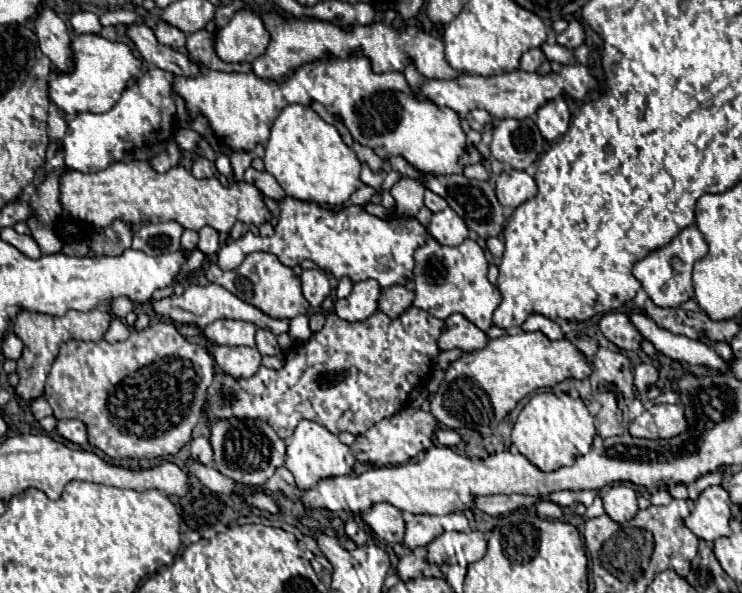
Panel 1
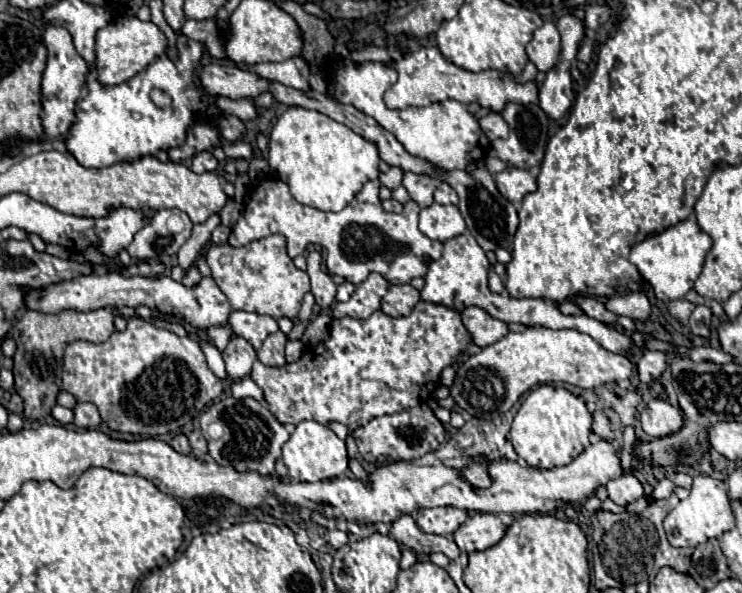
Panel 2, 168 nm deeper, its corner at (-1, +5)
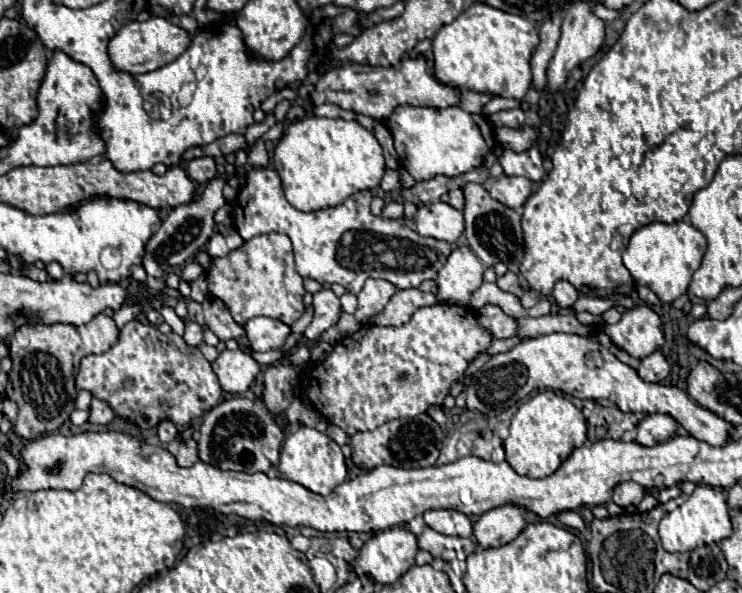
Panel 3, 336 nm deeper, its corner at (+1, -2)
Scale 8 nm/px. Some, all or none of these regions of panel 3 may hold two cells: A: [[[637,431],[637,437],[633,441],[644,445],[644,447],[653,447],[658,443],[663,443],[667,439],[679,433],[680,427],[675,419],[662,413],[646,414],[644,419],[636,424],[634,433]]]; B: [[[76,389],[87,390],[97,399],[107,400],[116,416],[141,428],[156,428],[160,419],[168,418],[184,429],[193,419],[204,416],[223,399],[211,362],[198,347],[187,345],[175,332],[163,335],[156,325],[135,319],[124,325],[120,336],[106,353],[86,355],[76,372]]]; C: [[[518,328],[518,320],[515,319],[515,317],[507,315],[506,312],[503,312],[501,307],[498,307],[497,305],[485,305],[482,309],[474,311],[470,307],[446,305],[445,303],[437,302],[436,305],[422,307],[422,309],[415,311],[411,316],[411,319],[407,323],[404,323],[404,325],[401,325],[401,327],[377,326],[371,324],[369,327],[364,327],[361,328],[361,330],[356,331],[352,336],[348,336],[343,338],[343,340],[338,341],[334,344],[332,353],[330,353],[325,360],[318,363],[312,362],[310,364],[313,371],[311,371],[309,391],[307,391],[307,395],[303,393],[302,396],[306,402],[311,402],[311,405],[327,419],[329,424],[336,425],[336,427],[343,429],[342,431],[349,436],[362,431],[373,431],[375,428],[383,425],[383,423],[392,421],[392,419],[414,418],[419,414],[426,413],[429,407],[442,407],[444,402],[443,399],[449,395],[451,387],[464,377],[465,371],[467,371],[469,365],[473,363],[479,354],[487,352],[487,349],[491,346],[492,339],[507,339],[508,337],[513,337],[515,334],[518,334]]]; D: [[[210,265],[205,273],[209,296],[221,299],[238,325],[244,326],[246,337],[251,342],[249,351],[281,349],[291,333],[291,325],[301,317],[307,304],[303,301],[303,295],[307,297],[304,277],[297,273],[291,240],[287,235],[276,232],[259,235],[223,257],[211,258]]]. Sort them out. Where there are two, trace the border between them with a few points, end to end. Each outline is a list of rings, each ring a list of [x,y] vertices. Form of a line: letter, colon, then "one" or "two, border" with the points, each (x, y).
A: one
B: one
C: two, border (477, 311), (477, 319), (494, 338)
D: two, border (244, 326), (251, 318), (259, 315), (278, 318), (290, 326)

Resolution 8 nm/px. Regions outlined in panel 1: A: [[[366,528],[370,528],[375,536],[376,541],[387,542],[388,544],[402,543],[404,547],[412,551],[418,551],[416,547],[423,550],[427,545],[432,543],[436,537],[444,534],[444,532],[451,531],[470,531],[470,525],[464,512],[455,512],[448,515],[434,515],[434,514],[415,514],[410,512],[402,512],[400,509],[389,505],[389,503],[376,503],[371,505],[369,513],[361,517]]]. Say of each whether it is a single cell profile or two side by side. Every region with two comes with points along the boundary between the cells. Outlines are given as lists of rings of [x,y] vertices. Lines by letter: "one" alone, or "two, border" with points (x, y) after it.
A: two, border (403, 512), (404, 528), (403, 543)

